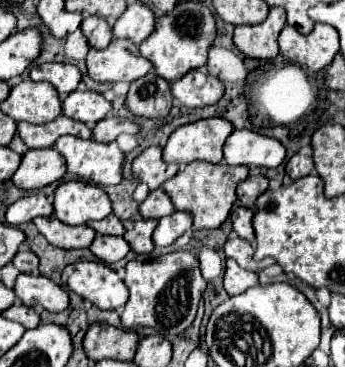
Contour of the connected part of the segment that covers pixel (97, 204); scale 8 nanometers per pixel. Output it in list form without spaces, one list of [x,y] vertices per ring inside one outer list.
[[[64,181],[54,191],[54,215],[66,225],[84,225],[112,213],[110,197],[98,185],[86,181]]]

